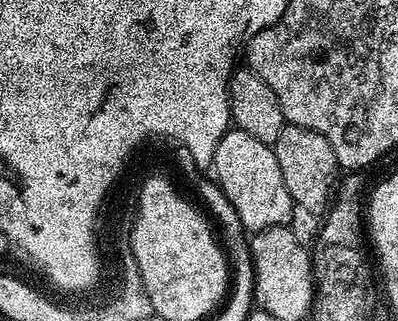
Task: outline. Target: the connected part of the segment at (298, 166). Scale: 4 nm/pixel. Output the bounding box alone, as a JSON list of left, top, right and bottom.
[274,124,338,215]

